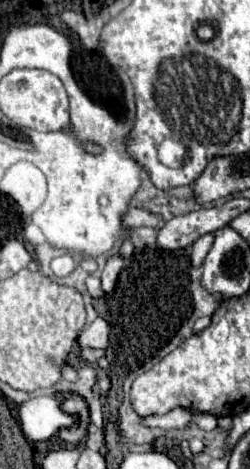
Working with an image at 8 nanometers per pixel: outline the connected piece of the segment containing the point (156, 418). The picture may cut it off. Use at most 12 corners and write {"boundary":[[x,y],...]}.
{"boundary":[[174,407],[166,415],[152,415],[144,425],[162,429],[184,429],[190,411]]}

